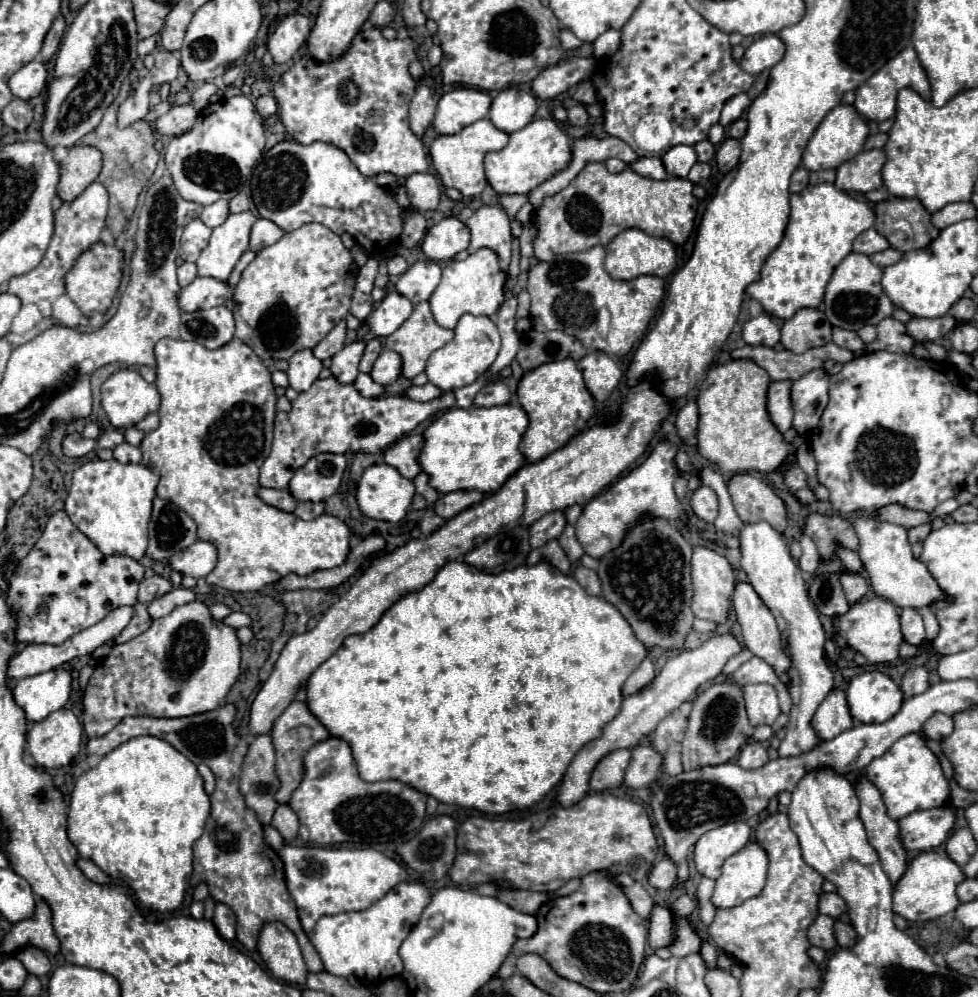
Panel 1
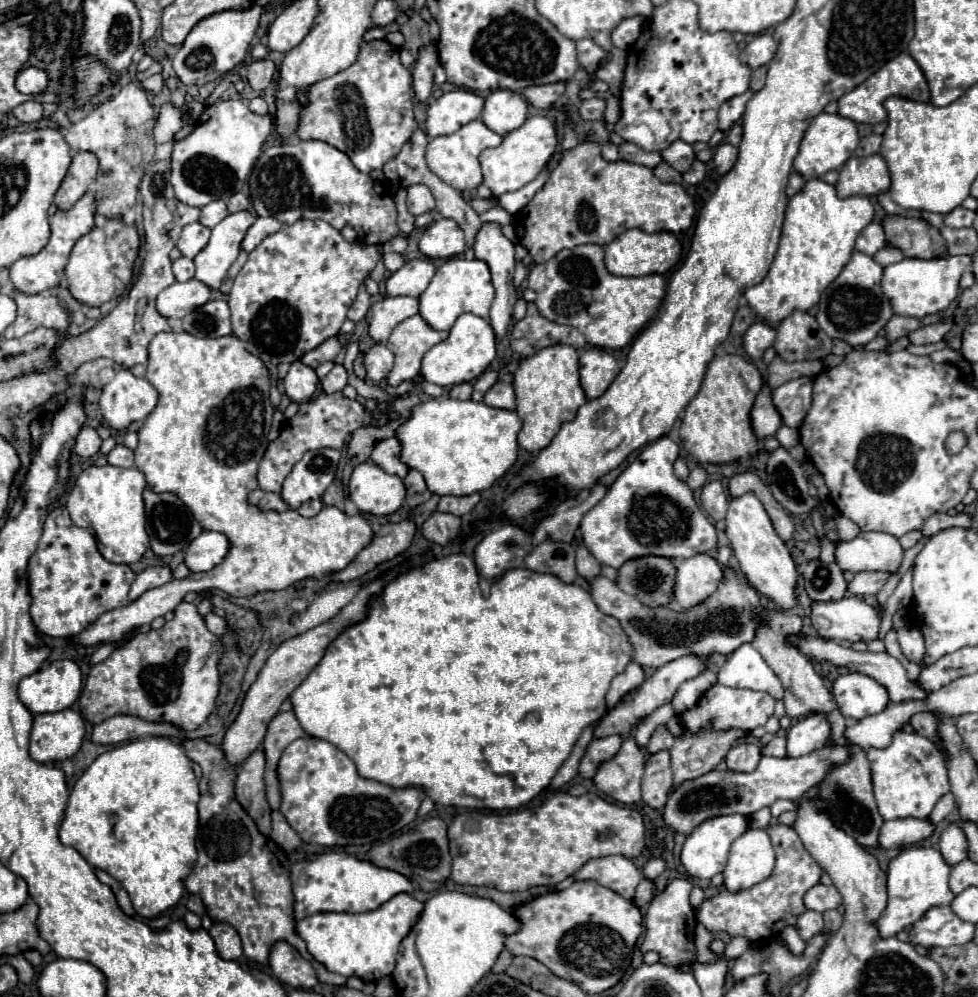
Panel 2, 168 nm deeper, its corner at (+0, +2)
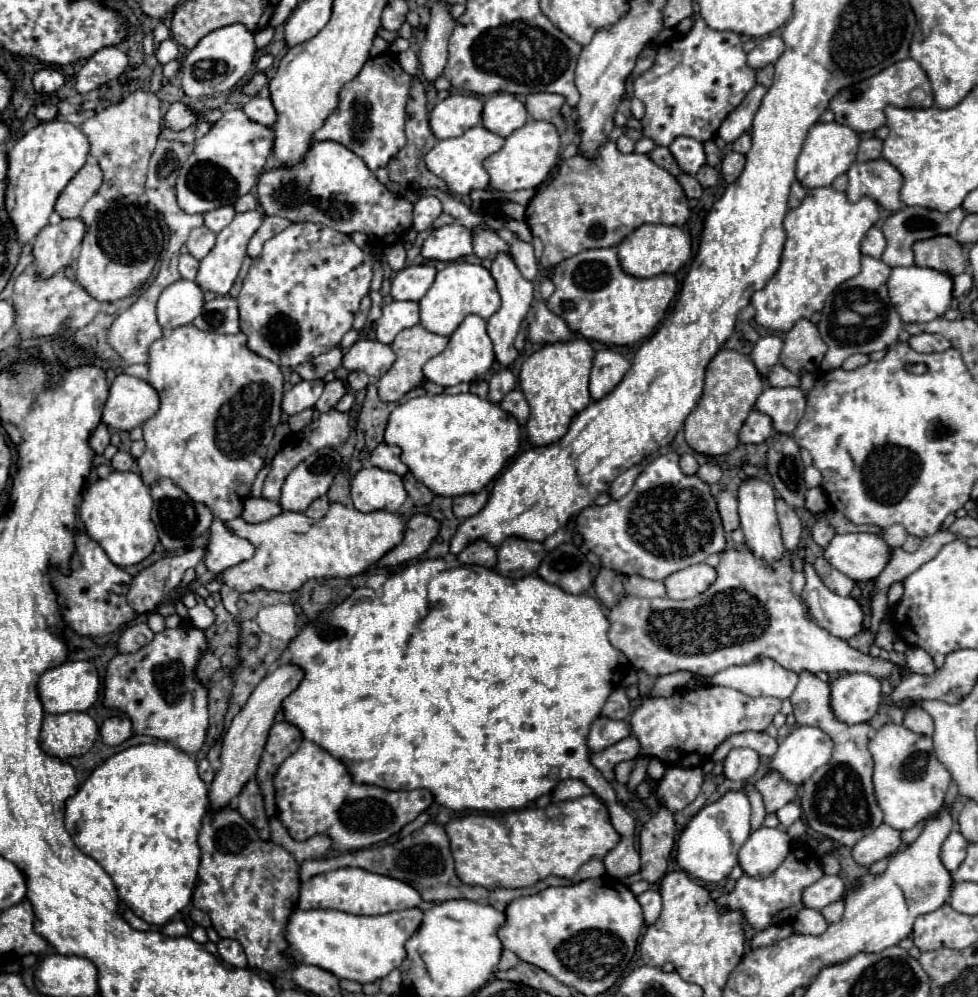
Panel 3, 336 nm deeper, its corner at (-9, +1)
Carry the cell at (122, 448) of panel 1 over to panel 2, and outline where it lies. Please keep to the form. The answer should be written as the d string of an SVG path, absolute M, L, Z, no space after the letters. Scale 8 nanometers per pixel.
M116 445L108 455L108 465L114 465L114 467L134 467L134 453L124 447L124 445Z

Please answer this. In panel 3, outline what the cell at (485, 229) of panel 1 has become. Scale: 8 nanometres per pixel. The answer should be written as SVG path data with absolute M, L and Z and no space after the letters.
M499 252L499 256L495 256L493 264L491 264L491 276L497 282L497 290L501 294L501 308L487 320L487 334L493 340L493 348L495 348L495 358L503 364L509 366L515 358L517 358L517 350L513 346L517 332L521 328L521 322L525 318L525 314L529 312L531 300L533 300L533 284L529 280L523 278L523 274L519 272L513 256L509 252Z

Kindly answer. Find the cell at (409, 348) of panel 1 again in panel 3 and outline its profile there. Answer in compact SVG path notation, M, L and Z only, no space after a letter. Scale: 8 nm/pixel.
M415 324L411 328L405 328L403 332L399 332L399 336L393 340L391 348L393 352L397 354L397 360L395 364L391 366L389 372L383 374L383 378L379 380L379 398L383 402L397 402L401 400L409 390L417 388L421 382L423 382L423 366L427 360L431 360L433 356L441 354L449 344L449 338L447 336L439 336L439 334L433 334L429 332L425 326L421 324Z

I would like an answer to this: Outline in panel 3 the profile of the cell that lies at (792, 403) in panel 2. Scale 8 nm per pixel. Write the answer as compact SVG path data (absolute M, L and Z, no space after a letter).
M765 388L763 394L757 398L755 408L771 416L773 428L783 434L793 434L799 420L803 418L807 406L807 394L797 388Z

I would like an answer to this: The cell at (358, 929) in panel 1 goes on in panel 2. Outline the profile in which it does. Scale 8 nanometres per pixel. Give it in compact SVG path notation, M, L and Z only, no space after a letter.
M400 893L368 913L314 913L296 921L296 933L306 941L308 953L328 971L344 977L360 977L362 981L378 981L394 971L400 941L418 921L422 907L412 895Z

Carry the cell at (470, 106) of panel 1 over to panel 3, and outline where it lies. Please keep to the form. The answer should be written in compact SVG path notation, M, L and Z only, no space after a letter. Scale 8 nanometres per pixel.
M453 94L439 104L429 114L429 124L439 140L455 138L481 122L483 100L467 94Z

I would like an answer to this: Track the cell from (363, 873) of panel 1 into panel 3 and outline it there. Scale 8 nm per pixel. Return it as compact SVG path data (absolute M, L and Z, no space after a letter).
M339 868L313 876L309 882L301 884L301 896L299 896L301 910L333 908L349 914L387 914L419 904L421 896L409 884L403 884L401 880L391 880L389 876L363 872L363 868Z

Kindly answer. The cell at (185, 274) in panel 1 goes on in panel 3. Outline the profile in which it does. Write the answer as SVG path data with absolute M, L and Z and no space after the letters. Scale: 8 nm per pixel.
M183 254L179 258L179 274L181 274L181 278L195 280L197 270L199 270L199 260L195 260L191 254Z

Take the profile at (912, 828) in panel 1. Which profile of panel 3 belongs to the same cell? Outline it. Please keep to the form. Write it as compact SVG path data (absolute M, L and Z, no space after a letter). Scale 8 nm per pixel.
M881 824L875 832L867 834L853 846L853 856L859 864L871 866L873 862L889 856L891 852L897 852L901 846L901 832L887 824Z

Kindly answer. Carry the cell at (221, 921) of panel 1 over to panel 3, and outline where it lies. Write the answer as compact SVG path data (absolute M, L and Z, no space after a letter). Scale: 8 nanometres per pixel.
M223 938L223 940L219 940L217 948L219 948L221 958L223 958L227 964L237 966L237 968L245 968L245 966L247 966L245 952L243 952L243 948L241 948L241 944L239 944L237 940L227 940L227 938Z

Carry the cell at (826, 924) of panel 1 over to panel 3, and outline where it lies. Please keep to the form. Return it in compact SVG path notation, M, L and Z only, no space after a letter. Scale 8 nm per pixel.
M803 908L795 922L793 922L793 932L799 934L823 934L827 930L827 920L823 918L823 914L819 910L811 910L811 908Z

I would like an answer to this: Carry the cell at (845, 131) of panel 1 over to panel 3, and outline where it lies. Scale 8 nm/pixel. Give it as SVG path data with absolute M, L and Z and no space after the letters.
M819 122L809 130L809 136L803 144L803 150L797 158L797 180L805 188L831 186L831 182L849 170L855 162L859 150L859 134L853 128L847 128L837 122Z

